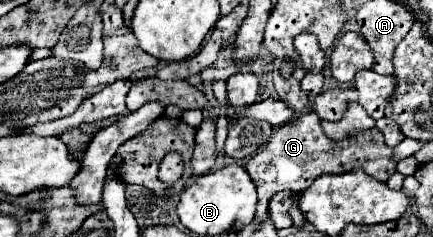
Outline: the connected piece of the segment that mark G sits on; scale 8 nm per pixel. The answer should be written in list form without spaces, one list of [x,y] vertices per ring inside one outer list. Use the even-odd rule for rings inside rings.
[[[313,111],[305,113],[297,121],[289,121],[273,131],[271,141],[265,143],[249,161],[247,173],[251,175],[253,183],[257,185],[257,213],[255,217],[265,217],[267,203],[273,193],[283,189],[303,191],[307,189],[317,177],[321,175],[341,175],[353,169],[363,169],[367,175],[375,177],[377,181],[387,181],[389,175],[395,171],[395,163],[391,161],[391,149],[383,143],[383,135],[377,127],[359,131],[343,141],[331,141],[319,127],[319,119]]]

